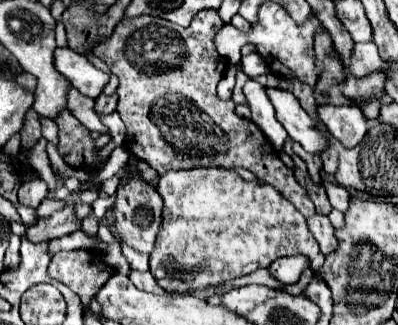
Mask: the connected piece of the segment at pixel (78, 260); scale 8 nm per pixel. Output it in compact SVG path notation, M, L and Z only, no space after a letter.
M60 251L52 257L48 275L70 287L88 305L112 275L112 269L96 259L96 251Z

